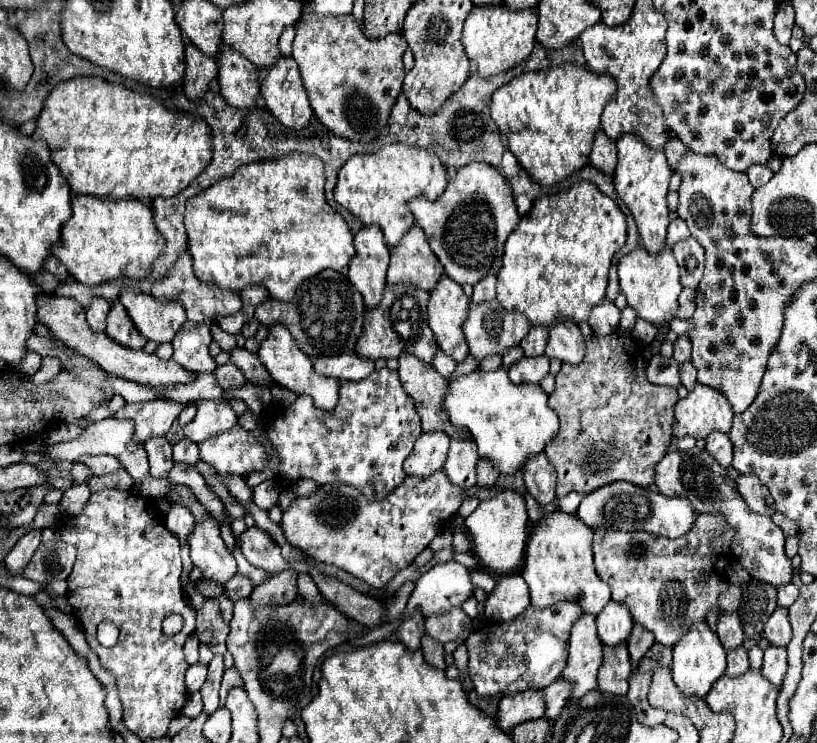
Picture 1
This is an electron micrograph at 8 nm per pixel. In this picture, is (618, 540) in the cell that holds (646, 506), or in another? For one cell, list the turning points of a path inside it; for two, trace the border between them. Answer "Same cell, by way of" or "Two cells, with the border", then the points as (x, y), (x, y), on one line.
Two cells, with the border (593, 528), (647, 531), (654, 535), (675, 539), (693, 529), (699, 514)

